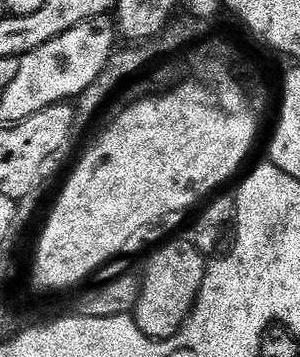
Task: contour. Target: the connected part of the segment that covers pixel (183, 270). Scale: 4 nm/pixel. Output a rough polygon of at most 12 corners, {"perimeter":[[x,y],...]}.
{"perimeter":[[193,239],[158,248],[133,310],[140,330],[182,329],[206,277]]}

